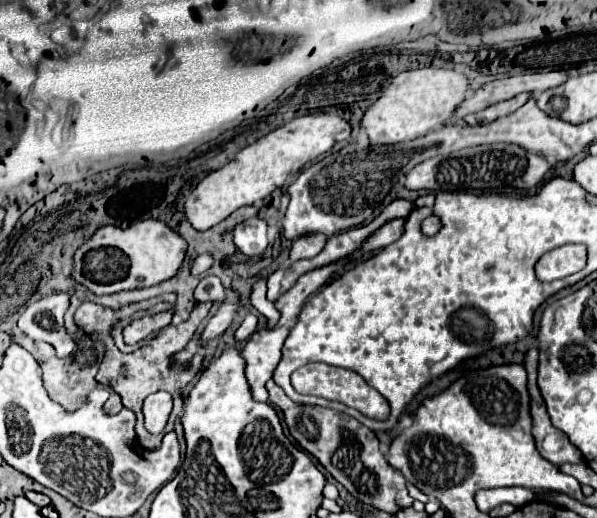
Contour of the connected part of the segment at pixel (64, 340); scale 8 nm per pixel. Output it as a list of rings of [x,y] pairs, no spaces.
[[[55,292],[29,302],[17,322],[19,330],[27,336],[46,338],[46,342],[54,345],[60,358],[67,358],[78,349],[75,341],[63,328],[63,314],[69,308],[69,298],[71,296],[67,292]]]

